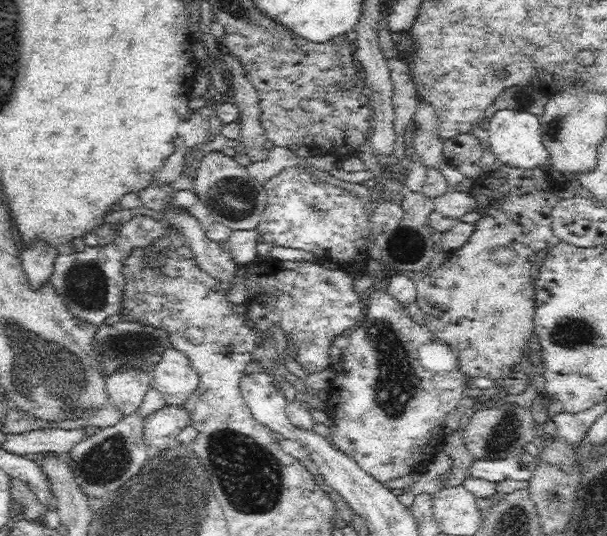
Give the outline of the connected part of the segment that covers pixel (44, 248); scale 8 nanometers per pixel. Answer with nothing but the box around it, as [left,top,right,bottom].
[20,242,57,288]

